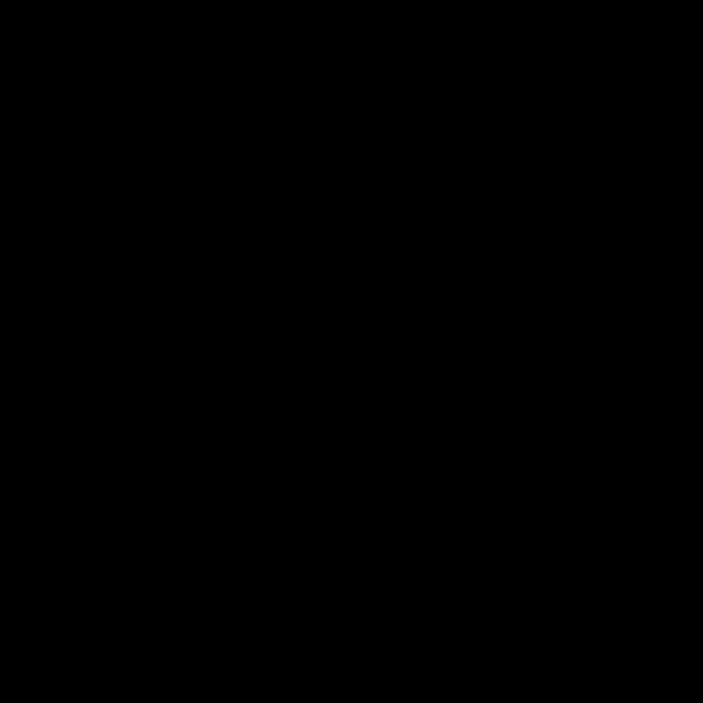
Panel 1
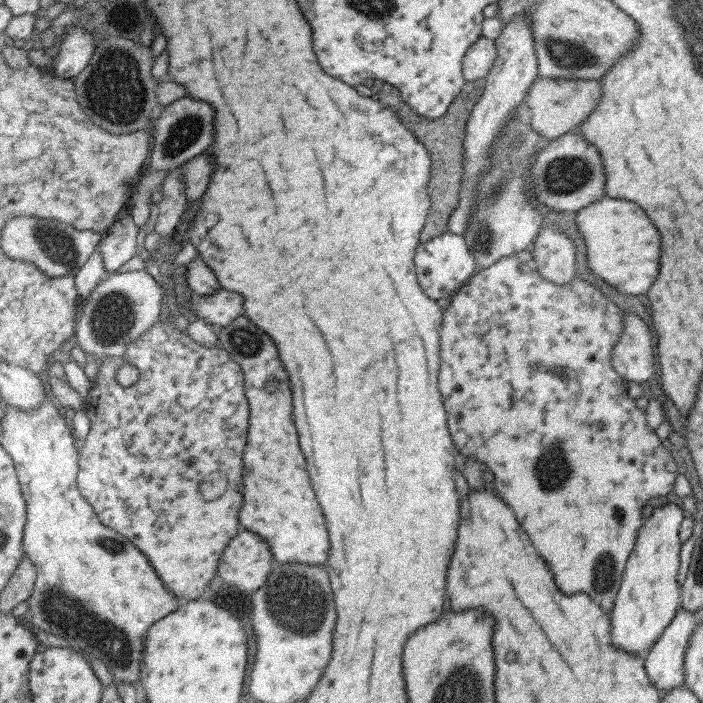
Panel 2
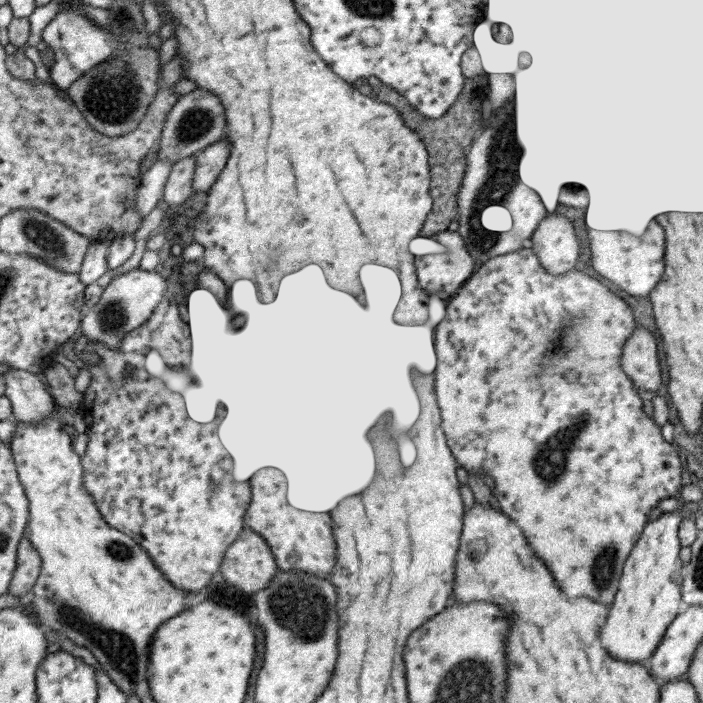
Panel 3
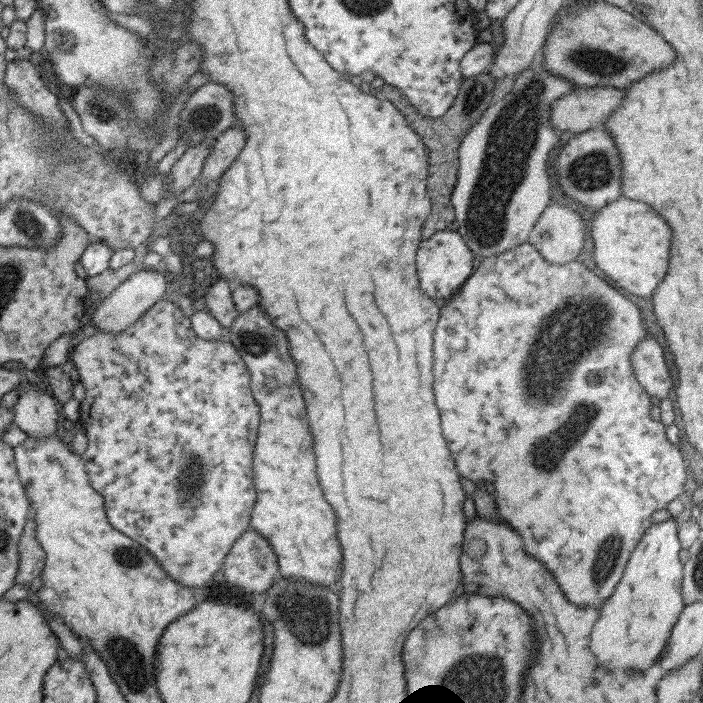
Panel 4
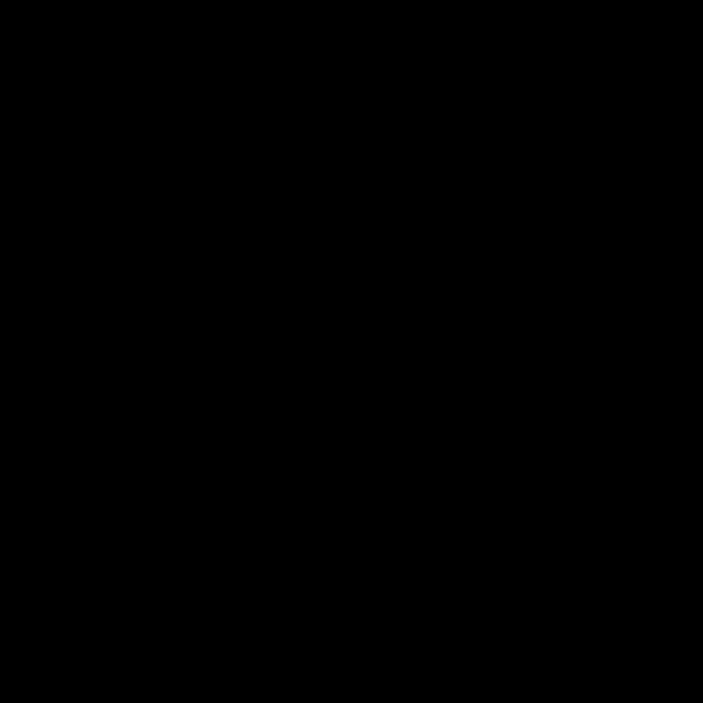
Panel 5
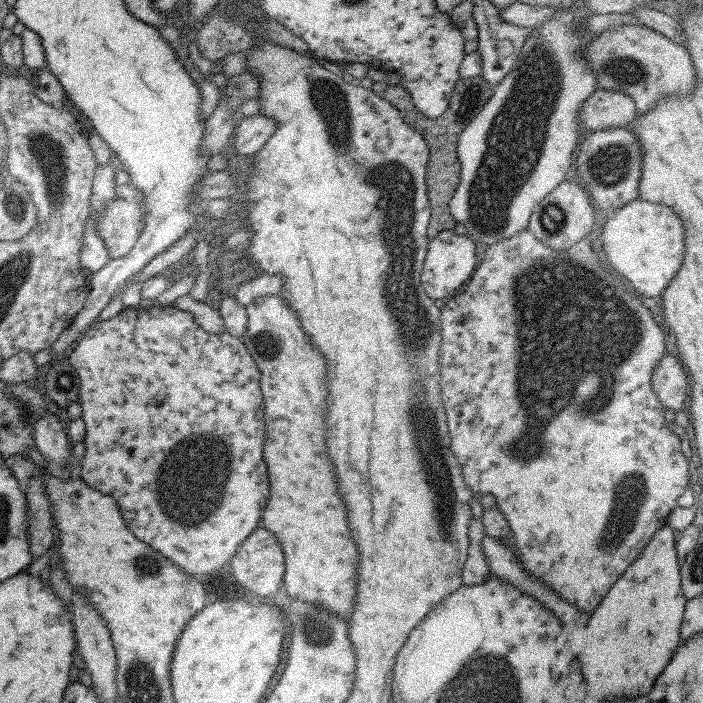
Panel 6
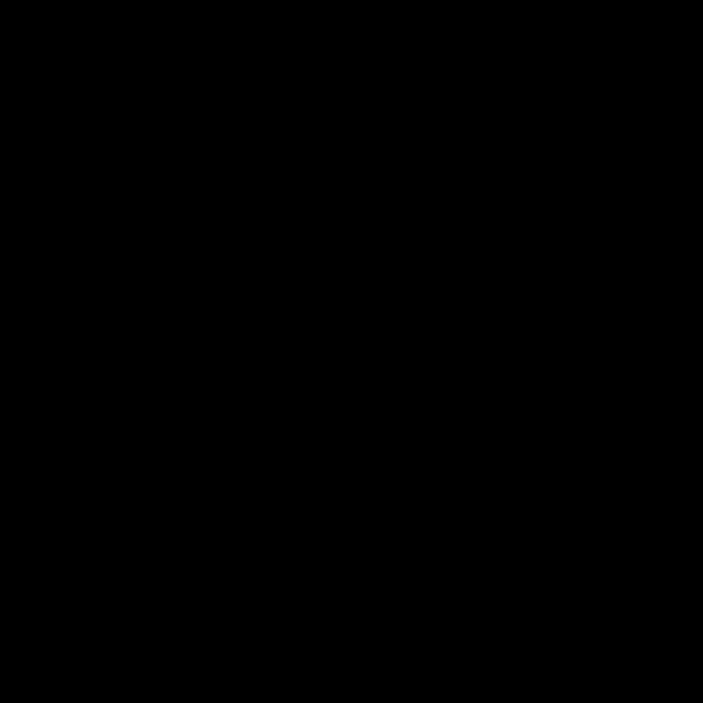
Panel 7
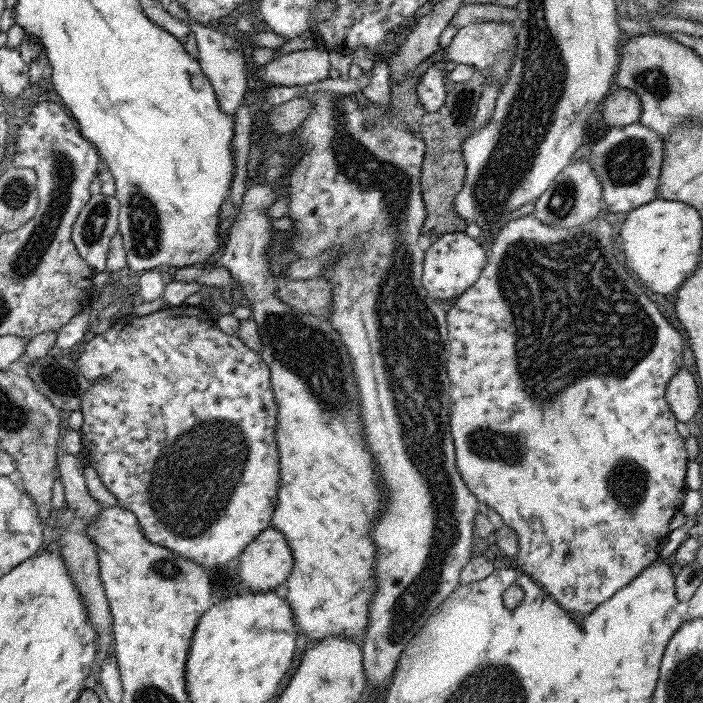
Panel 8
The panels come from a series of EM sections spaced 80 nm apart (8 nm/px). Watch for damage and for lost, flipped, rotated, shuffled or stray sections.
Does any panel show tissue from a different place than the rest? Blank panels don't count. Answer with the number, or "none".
none

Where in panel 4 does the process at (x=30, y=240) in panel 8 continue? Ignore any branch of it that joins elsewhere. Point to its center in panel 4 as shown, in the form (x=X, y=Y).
(x=21, y=301)

